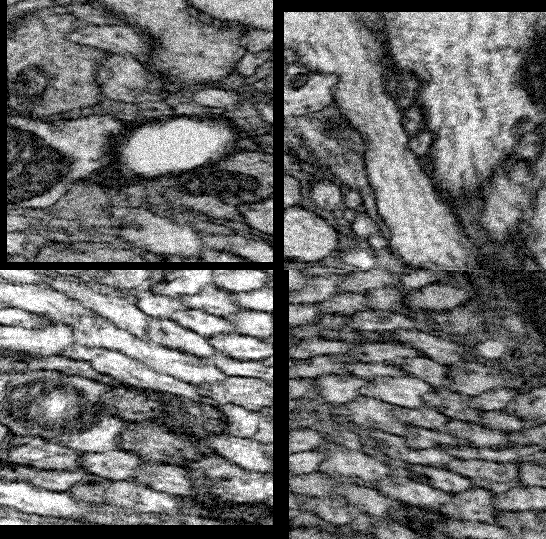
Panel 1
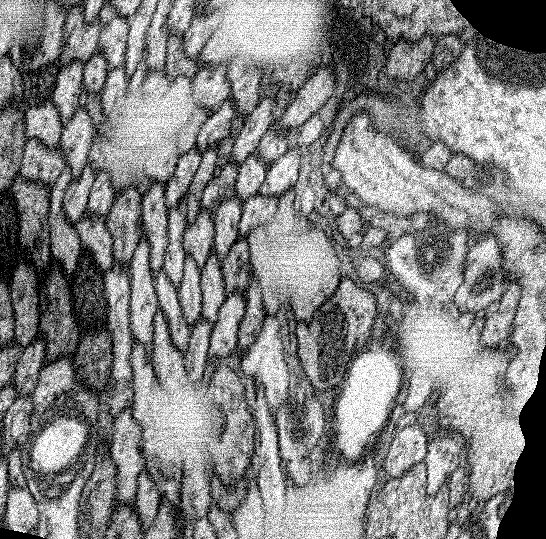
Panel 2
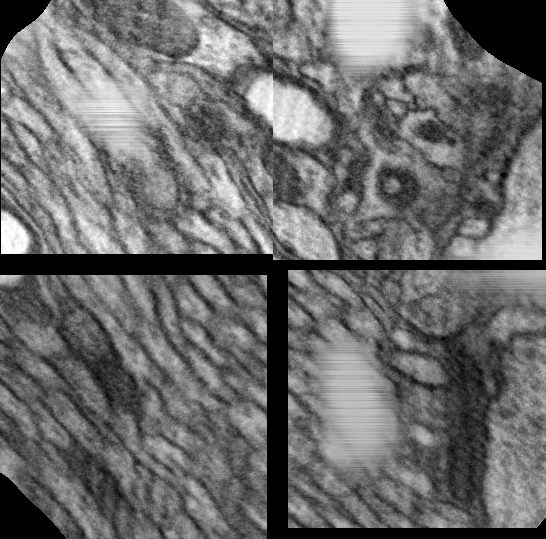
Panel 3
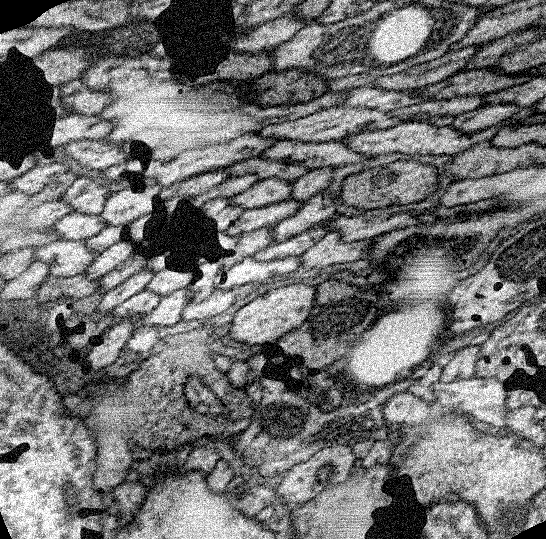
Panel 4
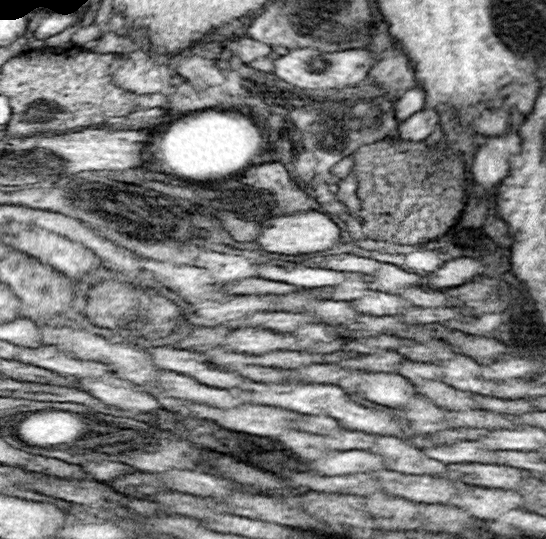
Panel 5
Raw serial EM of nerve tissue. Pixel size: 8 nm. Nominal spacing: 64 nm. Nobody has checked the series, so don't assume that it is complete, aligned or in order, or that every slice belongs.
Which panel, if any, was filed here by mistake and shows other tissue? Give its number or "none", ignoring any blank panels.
none

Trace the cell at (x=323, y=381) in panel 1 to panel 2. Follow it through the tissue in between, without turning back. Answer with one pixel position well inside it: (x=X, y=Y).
(x=158, y=166)

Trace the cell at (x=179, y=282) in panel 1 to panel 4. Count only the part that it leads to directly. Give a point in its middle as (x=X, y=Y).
(x=312, y=211)

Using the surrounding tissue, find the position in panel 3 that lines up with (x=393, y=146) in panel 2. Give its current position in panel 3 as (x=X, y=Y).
(x=450, y=279)

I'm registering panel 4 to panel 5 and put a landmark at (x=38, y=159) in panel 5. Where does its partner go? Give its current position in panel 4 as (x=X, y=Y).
(x=527, y=262)

